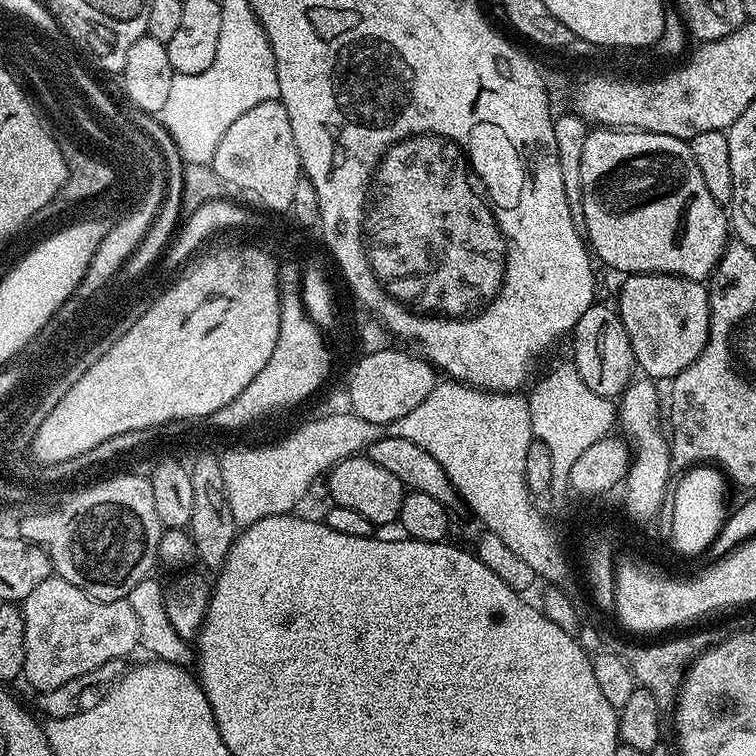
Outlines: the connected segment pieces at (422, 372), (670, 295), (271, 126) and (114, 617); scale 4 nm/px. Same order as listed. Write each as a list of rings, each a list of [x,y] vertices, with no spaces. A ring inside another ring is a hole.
[[[389,346],[380,353],[361,355],[359,359],[348,380],[346,400],[351,411],[366,418],[366,422],[381,426],[394,423],[420,405],[422,398],[426,398],[438,382],[437,369],[408,350],[395,352],[395,347]]]
[[[638,272],[623,277],[618,311],[630,338],[639,371],[653,382],[671,381],[702,354],[710,334],[708,284],[661,272]]]
[[[279,100],[262,102],[230,122],[214,150],[211,168],[219,170],[220,175],[227,176],[233,183],[254,191],[265,201],[269,213],[287,213],[294,202],[294,186],[298,186],[302,169],[286,106]]]
[[[55,574],[49,576],[46,582],[42,582],[42,586],[37,586],[22,601],[22,611],[26,622],[26,662],[22,676],[25,681],[28,679],[36,687],[37,693],[54,690],[54,686],[63,686],[66,682],[70,682],[70,678],[90,674],[90,670],[98,670],[98,666],[111,660],[128,658],[132,651],[137,651],[140,642],[138,622],[127,599],[95,600],[78,586],[71,585]]]

